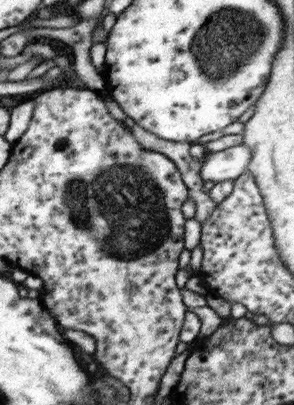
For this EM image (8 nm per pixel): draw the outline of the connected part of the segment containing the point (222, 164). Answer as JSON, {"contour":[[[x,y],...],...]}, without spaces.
{"contour":[[[243,144],[208,152],[199,168],[199,177],[211,183],[234,180],[246,170],[250,155],[249,149]]]}

